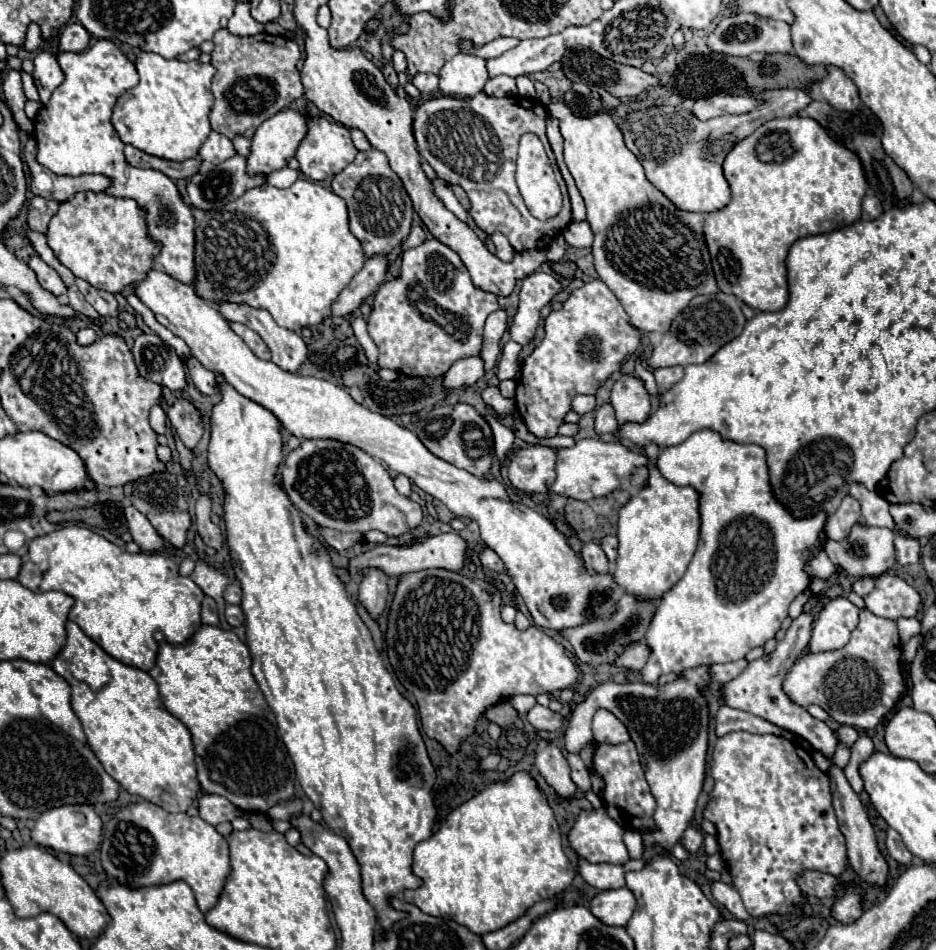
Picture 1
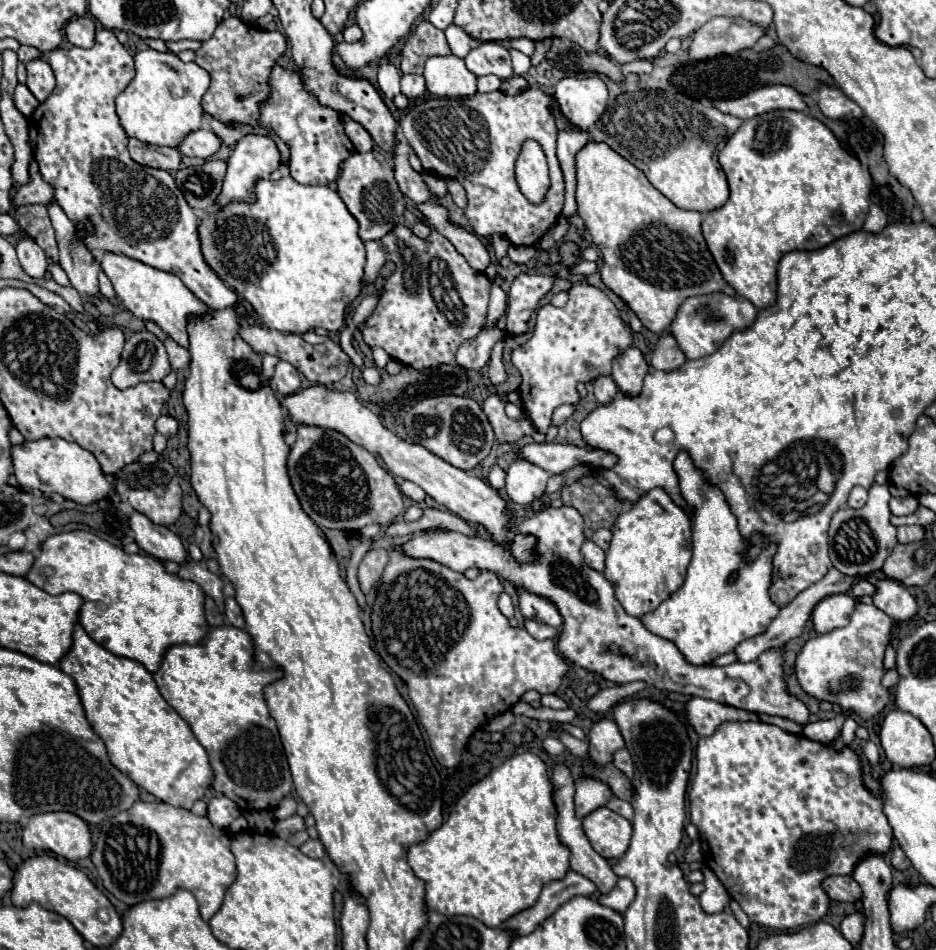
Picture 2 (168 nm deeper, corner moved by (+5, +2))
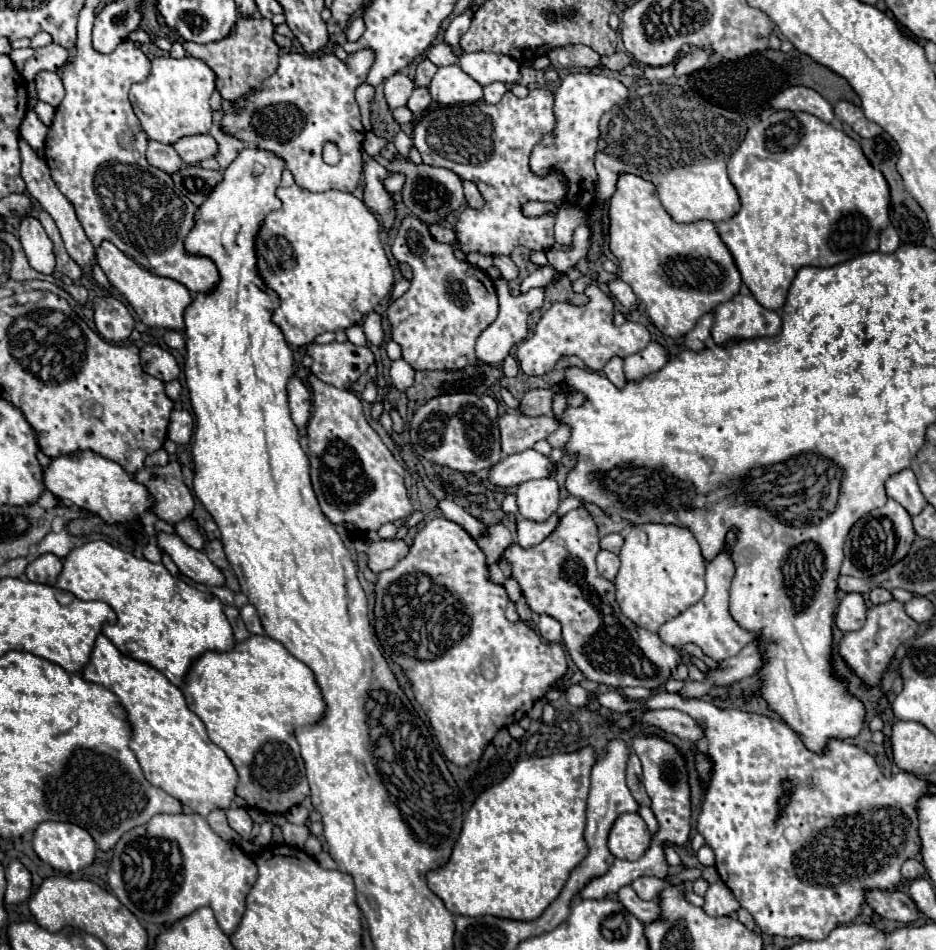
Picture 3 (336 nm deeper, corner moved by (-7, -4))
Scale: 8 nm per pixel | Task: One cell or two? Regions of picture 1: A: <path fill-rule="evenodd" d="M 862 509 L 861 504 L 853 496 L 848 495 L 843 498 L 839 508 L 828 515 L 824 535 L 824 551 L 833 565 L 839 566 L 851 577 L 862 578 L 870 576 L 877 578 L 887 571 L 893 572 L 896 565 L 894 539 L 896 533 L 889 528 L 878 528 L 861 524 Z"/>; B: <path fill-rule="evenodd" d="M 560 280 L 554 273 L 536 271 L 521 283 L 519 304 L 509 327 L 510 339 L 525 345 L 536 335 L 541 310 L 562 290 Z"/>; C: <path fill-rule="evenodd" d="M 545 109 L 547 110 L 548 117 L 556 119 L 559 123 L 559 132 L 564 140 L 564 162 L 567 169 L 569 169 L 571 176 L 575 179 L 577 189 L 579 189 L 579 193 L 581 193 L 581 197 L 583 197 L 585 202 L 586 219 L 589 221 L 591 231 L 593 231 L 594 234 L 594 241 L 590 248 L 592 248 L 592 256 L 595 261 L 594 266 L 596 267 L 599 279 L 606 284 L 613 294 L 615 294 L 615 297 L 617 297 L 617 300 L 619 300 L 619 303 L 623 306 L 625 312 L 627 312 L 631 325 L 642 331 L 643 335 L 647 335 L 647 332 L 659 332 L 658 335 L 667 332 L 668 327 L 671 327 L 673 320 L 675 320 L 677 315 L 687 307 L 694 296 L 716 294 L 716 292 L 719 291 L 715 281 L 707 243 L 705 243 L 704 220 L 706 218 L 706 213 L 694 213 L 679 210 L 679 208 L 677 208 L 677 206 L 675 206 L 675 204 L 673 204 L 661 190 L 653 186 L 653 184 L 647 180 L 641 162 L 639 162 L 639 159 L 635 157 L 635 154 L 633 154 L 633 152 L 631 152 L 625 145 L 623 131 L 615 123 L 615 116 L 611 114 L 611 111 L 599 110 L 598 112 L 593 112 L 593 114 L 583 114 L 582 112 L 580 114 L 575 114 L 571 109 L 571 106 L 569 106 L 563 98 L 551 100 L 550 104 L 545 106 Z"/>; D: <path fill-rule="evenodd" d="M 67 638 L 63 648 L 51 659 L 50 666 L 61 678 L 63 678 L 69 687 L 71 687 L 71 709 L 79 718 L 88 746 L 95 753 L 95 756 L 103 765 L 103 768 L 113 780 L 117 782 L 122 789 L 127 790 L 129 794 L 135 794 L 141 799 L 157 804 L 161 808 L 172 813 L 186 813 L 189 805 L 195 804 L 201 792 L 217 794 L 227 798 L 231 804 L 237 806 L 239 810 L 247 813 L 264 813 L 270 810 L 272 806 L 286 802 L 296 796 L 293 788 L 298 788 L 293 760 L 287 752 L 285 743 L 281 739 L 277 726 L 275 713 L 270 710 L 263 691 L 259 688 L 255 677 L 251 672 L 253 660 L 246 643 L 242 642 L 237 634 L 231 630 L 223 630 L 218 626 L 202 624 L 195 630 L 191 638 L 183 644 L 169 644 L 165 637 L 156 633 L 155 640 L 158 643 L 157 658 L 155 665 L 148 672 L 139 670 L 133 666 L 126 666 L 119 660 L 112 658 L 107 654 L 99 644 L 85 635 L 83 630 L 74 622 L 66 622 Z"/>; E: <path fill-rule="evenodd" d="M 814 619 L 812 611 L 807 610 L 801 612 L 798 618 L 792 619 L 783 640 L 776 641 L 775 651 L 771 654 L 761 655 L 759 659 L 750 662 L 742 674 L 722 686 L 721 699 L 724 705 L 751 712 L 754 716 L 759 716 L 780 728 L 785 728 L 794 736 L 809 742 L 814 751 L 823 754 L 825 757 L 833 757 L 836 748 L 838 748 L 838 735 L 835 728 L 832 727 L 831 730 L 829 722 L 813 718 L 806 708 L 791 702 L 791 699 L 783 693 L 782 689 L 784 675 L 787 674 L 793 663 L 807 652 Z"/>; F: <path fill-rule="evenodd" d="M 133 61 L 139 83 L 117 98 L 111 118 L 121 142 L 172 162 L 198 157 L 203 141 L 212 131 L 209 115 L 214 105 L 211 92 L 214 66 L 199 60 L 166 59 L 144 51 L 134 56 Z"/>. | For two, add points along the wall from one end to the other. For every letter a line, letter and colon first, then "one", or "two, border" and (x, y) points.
A: two, border (860, 523), (857, 522), (850, 529), (848, 536), (841, 541), (826, 539)
B: one
C: one
D: two, border (148, 672), (158, 688), (163, 706), (188, 729), (193, 746), (196, 780), (201, 791)
E: one
F: one

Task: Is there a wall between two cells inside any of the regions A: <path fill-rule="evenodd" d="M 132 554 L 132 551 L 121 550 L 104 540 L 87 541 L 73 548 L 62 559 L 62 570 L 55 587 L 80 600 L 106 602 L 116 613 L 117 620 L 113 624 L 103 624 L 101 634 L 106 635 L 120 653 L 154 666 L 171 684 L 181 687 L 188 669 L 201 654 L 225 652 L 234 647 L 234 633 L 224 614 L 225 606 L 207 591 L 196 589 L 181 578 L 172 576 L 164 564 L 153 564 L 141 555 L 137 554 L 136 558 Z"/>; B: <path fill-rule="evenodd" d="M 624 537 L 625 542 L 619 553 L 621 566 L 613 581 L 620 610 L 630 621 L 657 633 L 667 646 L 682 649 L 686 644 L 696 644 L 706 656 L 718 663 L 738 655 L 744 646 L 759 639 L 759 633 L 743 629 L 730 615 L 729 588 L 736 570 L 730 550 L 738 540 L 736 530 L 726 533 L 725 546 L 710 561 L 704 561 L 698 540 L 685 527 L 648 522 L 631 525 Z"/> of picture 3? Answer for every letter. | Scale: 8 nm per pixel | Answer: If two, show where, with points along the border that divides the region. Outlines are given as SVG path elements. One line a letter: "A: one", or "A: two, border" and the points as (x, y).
A: one
B: two, border (705, 561), (705, 589), (701, 598), (668, 619), (657, 632)

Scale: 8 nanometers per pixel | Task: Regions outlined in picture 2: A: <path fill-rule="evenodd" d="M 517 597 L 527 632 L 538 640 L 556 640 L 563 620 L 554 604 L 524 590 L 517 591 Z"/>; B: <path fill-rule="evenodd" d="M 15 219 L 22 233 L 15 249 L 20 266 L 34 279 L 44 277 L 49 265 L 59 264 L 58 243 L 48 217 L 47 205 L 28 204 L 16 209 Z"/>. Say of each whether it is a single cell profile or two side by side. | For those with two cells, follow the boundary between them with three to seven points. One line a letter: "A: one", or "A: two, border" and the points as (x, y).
A: two, border (525, 619), (535, 619), (558, 629)
B: two, border (26, 236), (29, 236), (41, 249), (49, 264)

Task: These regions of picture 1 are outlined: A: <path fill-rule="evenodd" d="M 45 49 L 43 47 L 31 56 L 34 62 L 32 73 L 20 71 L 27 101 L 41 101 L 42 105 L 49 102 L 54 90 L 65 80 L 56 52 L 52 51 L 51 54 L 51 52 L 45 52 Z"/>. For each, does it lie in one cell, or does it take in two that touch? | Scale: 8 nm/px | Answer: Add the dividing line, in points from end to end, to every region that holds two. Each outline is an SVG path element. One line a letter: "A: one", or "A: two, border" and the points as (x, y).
A: two, border (32, 73), (33, 83), (40, 100)

